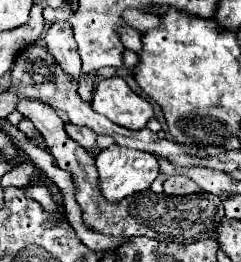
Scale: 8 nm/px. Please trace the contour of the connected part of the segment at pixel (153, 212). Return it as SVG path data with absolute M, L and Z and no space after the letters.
M20 101L16 105L16 111L28 117L36 125L36 129L42 133L48 151L56 159L56 165L72 173L72 179L76 185L76 201L82 209L82 219L86 225L94 227L94 231L104 233L104 235L116 235L116 237L150 237L156 241L180 243L180 245L214 237L218 223L224 217L224 207L222 207L220 197L212 193L172 197L164 193L156 195L154 191L148 189L144 193L134 193L132 197L124 197L120 203L108 203L100 195L94 155L90 155L86 149L82 149L80 145L76 145L76 141L68 137L64 129L64 121L58 117L58 113L40 101Z

